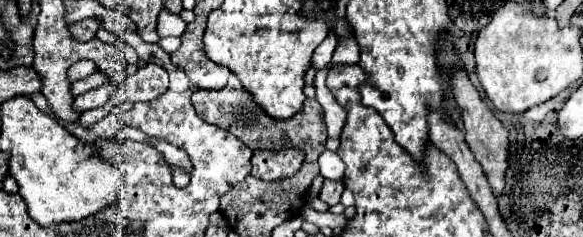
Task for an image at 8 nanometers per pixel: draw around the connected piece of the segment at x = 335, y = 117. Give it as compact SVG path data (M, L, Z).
M329 67L321 69L317 75L315 75L315 95L317 95L317 101L321 103L323 111L325 111L325 123L327 123L327 131L329 131L329 137L339 137L341 135L341 129L345 125L345 109L335 101L335 97L331 95L331 91L327 89L325 85L325 77L327 77L327 71Z

